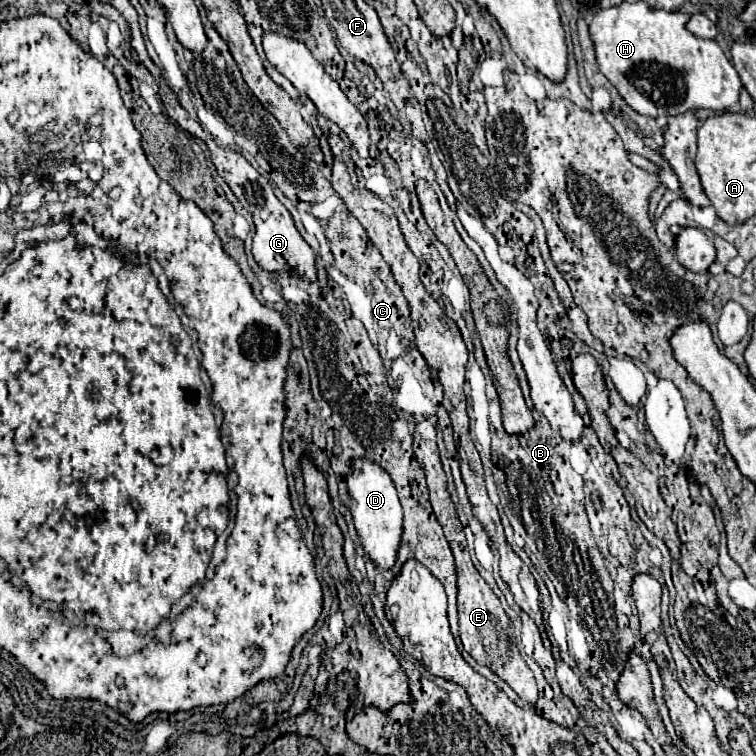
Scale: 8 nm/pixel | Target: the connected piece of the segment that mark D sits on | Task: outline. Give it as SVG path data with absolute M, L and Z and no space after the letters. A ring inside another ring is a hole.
M358 456L350 462L350 474L346 484L348 484L350 498L354 500L352 520L368 558L376 562L380 568L394 566L396 552L400 546L400 536L402 536L402 506L398 502L396 488L394 482L390 480L390 474L380 464L366 460L366 456Z

